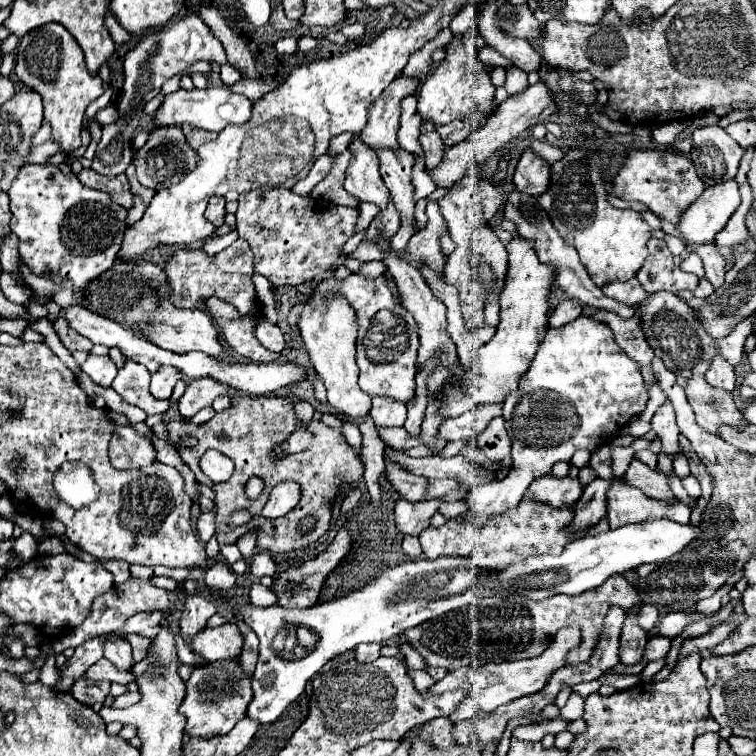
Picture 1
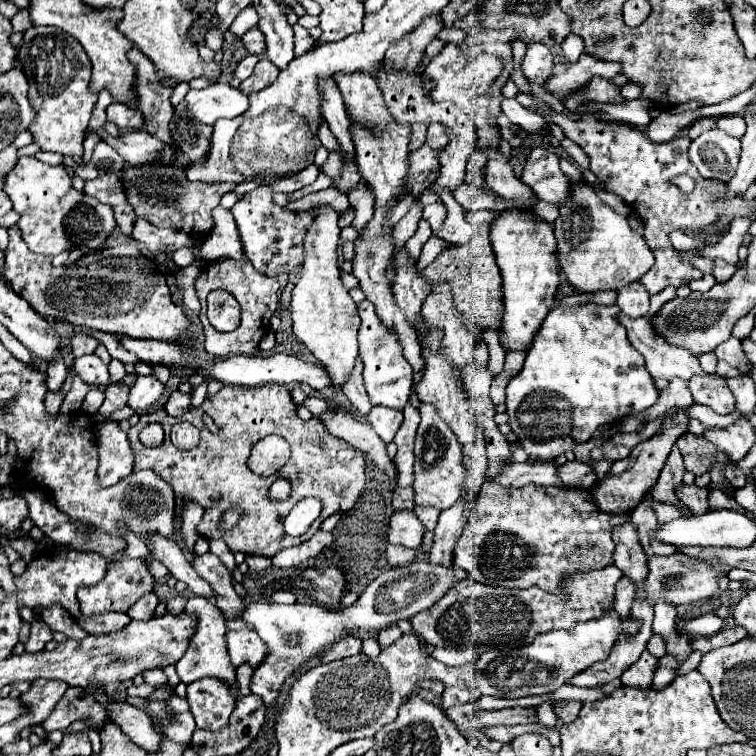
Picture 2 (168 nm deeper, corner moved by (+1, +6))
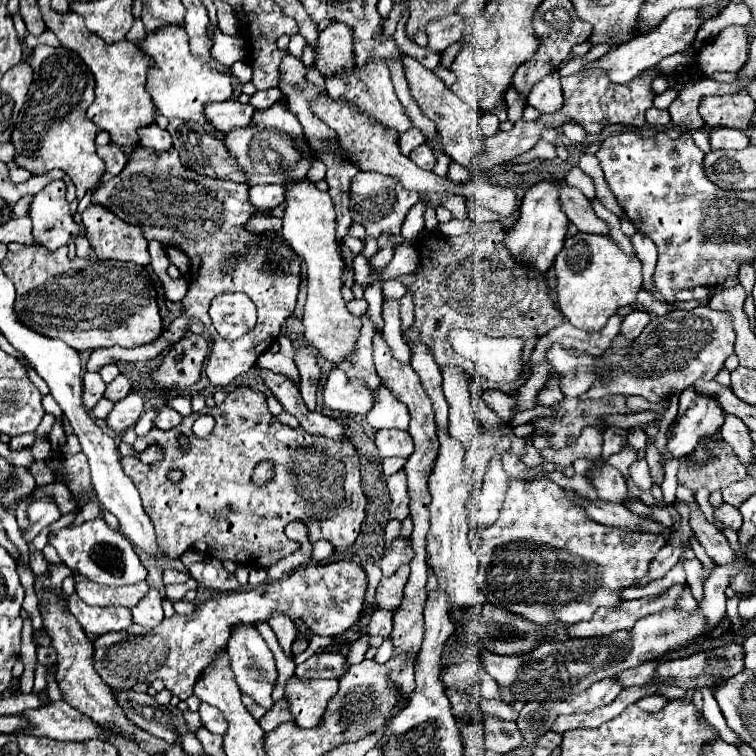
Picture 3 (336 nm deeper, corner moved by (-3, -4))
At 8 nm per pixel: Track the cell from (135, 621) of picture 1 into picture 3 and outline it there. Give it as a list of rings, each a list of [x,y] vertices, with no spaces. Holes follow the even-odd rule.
[[[150,589],[146,597],[132,609],[132,619],[142,627],[156,627],[164,619],[162,597],[156,589]]]

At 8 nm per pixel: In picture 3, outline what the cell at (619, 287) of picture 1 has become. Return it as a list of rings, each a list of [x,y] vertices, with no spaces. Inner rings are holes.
[[[632,311],[632,313],[628,313],[624,317],[624,321],[622,321],[622,333],[630,341],[634,341],[642,333],[642,327],[646,327],[646,323],[650,323],[650,319],[652,317],[646,311]]]

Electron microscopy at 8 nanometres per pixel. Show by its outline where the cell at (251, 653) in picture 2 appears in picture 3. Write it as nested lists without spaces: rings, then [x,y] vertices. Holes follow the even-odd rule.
[[[292,675],[286,681],[286,699],[294,721],[300,727],[316,727],[326,709],[326,699],[334,691],[338,691],[336,679],[300,679]]]

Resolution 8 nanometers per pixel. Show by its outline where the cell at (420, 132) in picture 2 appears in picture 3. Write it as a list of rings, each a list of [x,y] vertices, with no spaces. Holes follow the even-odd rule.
[[[410,129],[406,135],[402,135],[400,137],[400,151],[404,153],[404,155],[410,155],[410,151],[412,149],[416,149],[418,145],[422,145],[426,139],[424,139],[424,135],[422,135],[422,131],[418,131],[418,129]]]

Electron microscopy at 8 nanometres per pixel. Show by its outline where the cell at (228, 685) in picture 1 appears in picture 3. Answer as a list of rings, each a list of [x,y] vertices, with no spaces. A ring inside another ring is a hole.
[[[202,703],[200,709],[198,709],[198,713],[202,717],[202,725],[210,733],[218,733],[218,735],[224,735],[226,733],[226,719],[224,719],[224,715],[216,707],[212,707],[208,703]]]

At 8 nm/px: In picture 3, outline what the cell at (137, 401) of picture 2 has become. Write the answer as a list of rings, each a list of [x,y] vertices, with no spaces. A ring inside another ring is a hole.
[[[130,393],[122,401],[118,401],[112,409],[112,413],[106,417],[106,423],[114,431],[126,431],[128,427],[134,427],[138,417],[144,411],[144,399],[138,393]]]

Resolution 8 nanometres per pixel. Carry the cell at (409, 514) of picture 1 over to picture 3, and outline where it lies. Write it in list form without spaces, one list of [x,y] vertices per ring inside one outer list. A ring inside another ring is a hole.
[[[396,537],[378,564],[384,575],[392,575],[400,565],[410,563],[412,557],[414,557],[412,539],[410,537]]]

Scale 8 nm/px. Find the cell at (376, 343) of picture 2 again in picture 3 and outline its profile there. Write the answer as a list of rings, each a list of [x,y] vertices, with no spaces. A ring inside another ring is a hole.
[[[382,383],[372,391],[372,409],[366,415],[368,425],[374,429],[408,429],[408,407]]]

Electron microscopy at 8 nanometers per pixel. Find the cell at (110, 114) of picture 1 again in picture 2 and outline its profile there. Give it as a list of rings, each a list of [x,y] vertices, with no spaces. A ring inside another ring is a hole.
[[[112,103],[108,107],[108,121],[116,123],[120,129],[142,129],[144,125],[144,115],[140,109],[134,109],[134,107],[126,107],[122,103]]]

